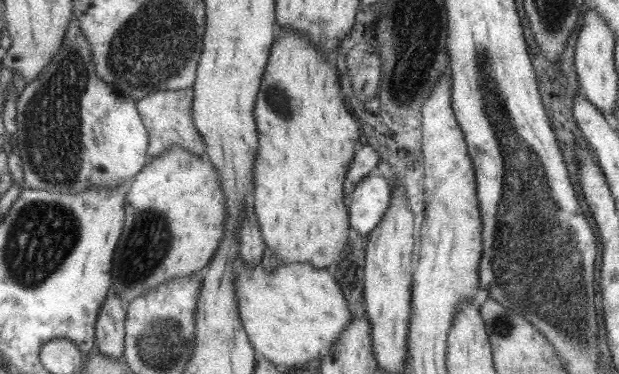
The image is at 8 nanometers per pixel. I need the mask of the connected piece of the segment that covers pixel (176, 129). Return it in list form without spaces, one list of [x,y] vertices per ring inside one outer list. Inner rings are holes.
[[[191,87],[181,90],[160,90],[142,96],[135,101],[137,113],[140,115],[141,123],[148,134],[148,158],[162,153],[170,146],[180,146],[182,149],[187,149],[190,153],[202,157],[205,143],[192,123],[192,115],[190,115],[192,102],[193,91]]]

